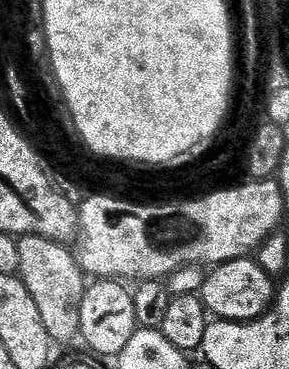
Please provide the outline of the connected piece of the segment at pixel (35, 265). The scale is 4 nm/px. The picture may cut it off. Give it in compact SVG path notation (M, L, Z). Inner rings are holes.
M22 237L19 245L21 248L19 277L31 300L34 301L46 333L54 343L76 339L81 328L79 324L81 300L87 293L86 279L76 261L72 257L64 258L57 248L45 250L49 244L46 239L41 237Z

